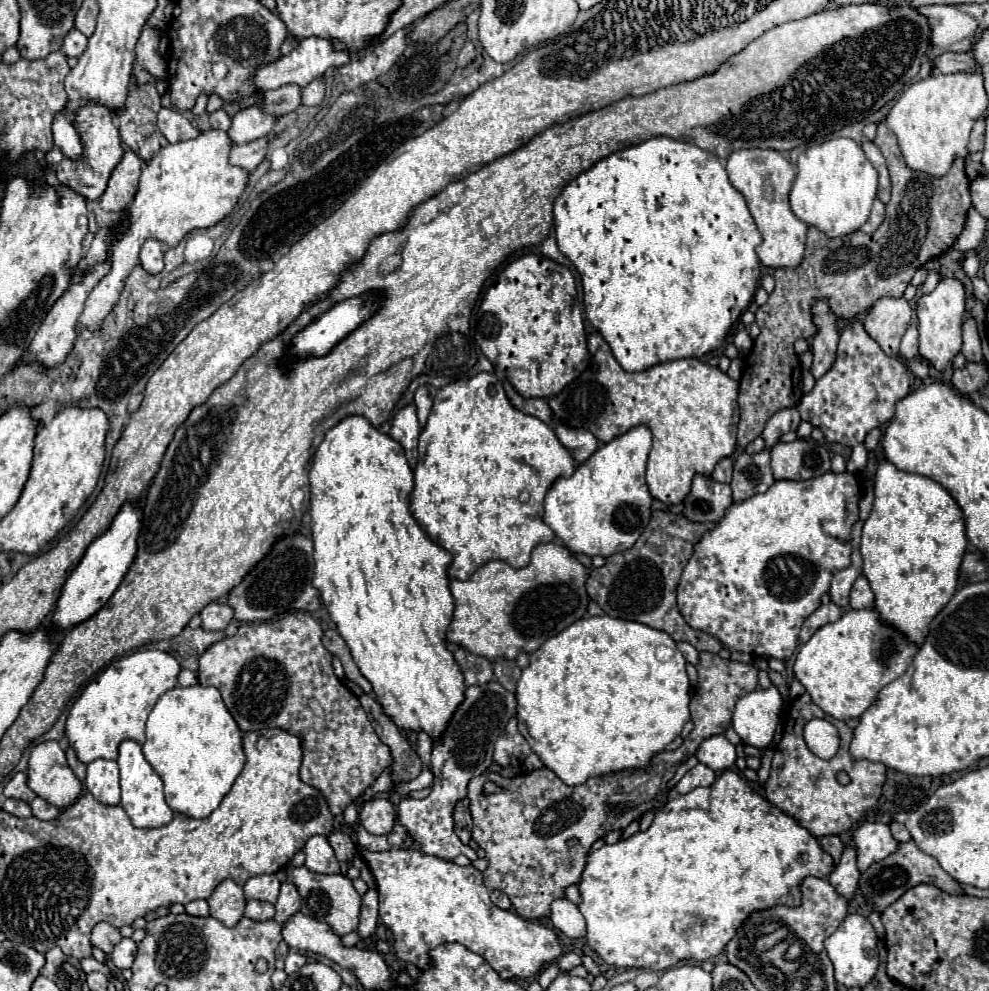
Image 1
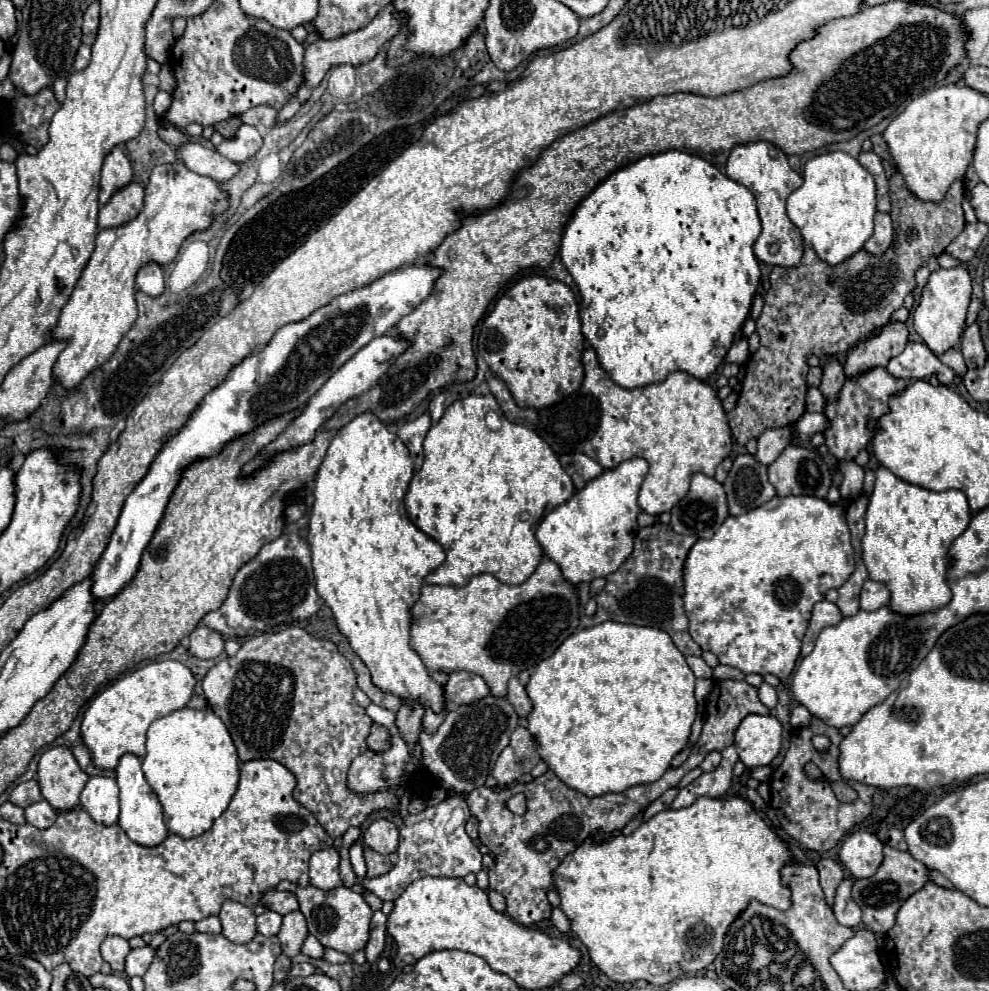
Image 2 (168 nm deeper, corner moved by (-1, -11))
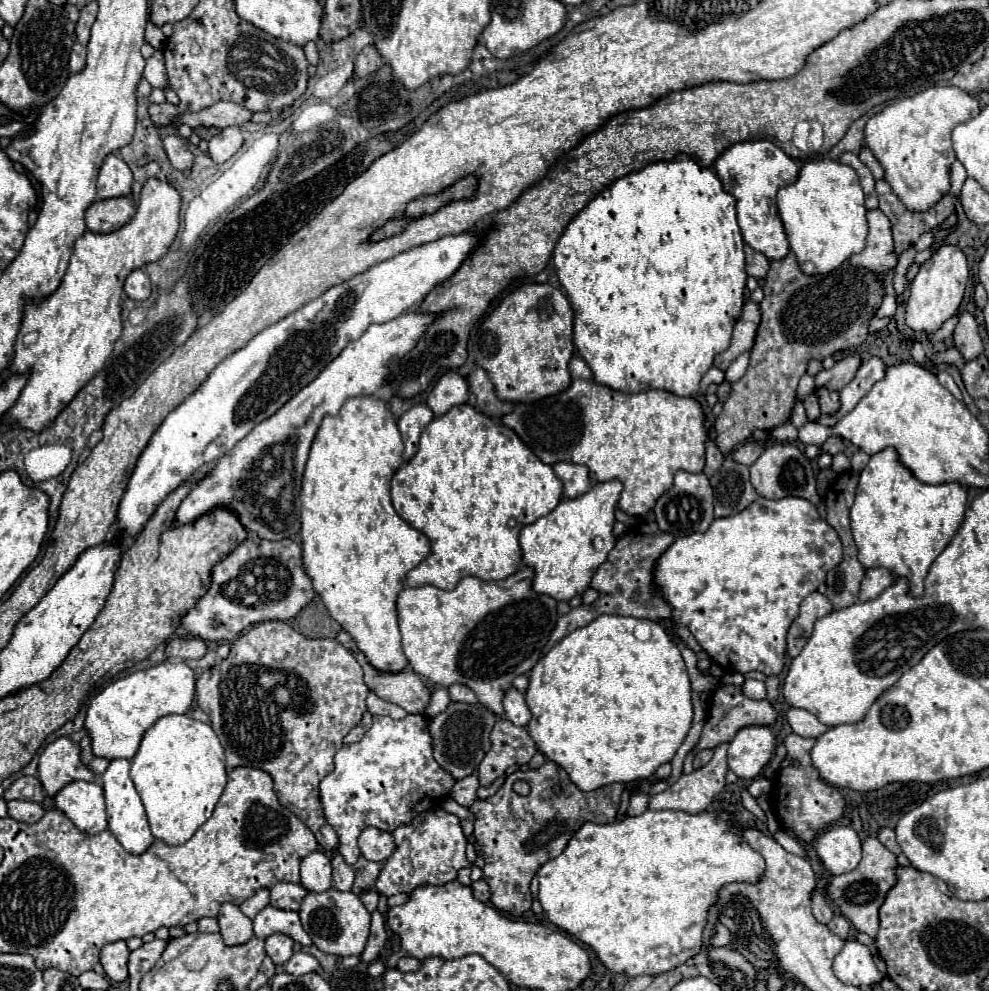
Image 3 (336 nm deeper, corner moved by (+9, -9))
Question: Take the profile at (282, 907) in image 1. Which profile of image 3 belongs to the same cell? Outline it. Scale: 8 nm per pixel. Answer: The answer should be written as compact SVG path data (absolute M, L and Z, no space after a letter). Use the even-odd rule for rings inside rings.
M273 934L273 938L265 940L265 950L273 964L285 964L293 954L293 940L285 938L285 934Z

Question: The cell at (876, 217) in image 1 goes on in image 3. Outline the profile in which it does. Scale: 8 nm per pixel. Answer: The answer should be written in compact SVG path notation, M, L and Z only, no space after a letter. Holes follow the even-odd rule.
M869 210L867 212L867 222L869 222L869 236L867 236L867 246L863 252L853 254L849 262L853 266L867 268L875 276L883 280L883 290L885 294L893 294L893 276L895 276L895 266L899 262L899 256L893 248L893 234L891 234L891 224L889 218L879 210Z

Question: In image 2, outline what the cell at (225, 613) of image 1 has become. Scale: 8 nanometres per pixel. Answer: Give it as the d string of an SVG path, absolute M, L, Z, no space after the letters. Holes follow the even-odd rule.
M199 624L193 632L191 632L191 644L189 644L189 654L193 654L195 658L217 658L223 652L223 644L225 638L217 632L207 628L205 624Z

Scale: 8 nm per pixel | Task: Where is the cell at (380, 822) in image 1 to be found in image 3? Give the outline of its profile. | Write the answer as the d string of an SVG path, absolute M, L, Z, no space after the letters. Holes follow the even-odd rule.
M365 828L359 836L359 848L363 858L371 862L385 862L393 854L395 842L389 832L377 828Z

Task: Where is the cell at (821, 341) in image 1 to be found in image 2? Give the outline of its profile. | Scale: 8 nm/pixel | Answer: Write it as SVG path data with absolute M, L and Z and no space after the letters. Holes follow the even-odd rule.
M829 358L823 364L823 378L821 378L819 390L823 392L827 400L835 400L839 388L843 386L843 380L845 380L845 372L843 372L841 362L837 358Z

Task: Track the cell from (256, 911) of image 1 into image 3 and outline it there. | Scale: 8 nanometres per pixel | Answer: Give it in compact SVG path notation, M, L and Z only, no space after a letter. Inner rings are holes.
M267 906L255 916L253 924L255 924L255 936L257 938L265 940L271 934L287 934L289 938L293 938L295 942L299 942L303 946L313 944L309 934L303 930L297 912L287 912L287 910Z

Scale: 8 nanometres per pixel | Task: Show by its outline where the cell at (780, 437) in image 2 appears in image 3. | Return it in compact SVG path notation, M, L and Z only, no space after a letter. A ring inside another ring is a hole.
M747 442L747 444L743 444L743 446L739 446L733 454L731 454L731 458L735 460L735 462L739 462L739 464L745 464L745 466L751 466L757 458L759 458L759 454L763 452L763 442Z

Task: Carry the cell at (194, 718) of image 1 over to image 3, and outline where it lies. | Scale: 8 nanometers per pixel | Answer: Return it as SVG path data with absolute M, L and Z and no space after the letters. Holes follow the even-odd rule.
M187 714L163 716L145 732L139 750L131 760L131 780L143 800L153 836L169 846L179 846L185 844L197 832L197 828L211 818L213 808L227 784L225 754L217 734L209 724L193 720Z

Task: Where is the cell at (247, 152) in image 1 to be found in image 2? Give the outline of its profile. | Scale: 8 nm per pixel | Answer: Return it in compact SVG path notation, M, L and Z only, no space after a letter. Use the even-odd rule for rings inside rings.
M191 142L177 148L177 158L189 170L209 176L217 182L225 182L241 172L241 166L237 162L231 162L229 158L217 154L211 146L203 146L199 142Z

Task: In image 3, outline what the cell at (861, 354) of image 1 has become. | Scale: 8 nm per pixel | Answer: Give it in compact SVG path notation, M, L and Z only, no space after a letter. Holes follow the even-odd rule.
M831 436L823 446L821 446L821 452L827 452L827 454L839 454L839 452L843 452L843 442L841 442L841 438L839 436Z

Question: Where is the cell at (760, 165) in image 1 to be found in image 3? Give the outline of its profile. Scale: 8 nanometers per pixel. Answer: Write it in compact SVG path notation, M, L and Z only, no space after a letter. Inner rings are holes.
M769 140L739 142L727 148L715 162L715 172L723 184L723 190L737 200L737 220L743 240L757 252L765 254L769 260L781 260L789 252L789 242L783 230L783 222L777 212L775 194L781 186L793 184L797 180L799 168L779 146Z

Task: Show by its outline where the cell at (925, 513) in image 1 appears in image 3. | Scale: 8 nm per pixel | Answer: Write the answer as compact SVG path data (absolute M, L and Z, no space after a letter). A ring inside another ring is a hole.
M891 446L873 454L869 464L861 470L861 478L855 490L855 504L851 506L851 528L855 544L859 548L859 562L865 568L883 566L887 570L893 570L895 576L909 578L913 594L921 596L923 580L929 572L929 566L945 550L945 546L951 542L951 538L963 524L965 504L967 504L967 490L959 482L947 482L935 486L919 482L911 474L911 470L899 462L899 454Z

